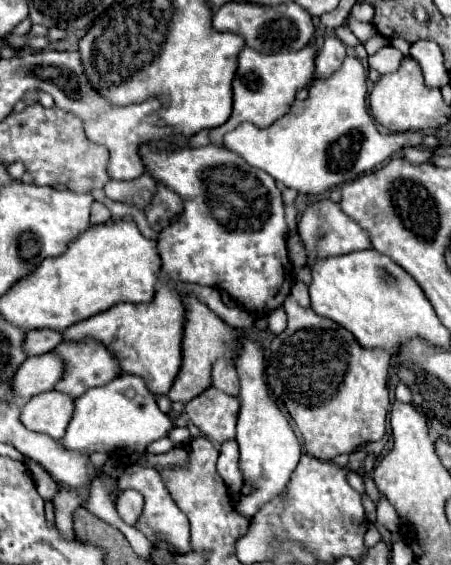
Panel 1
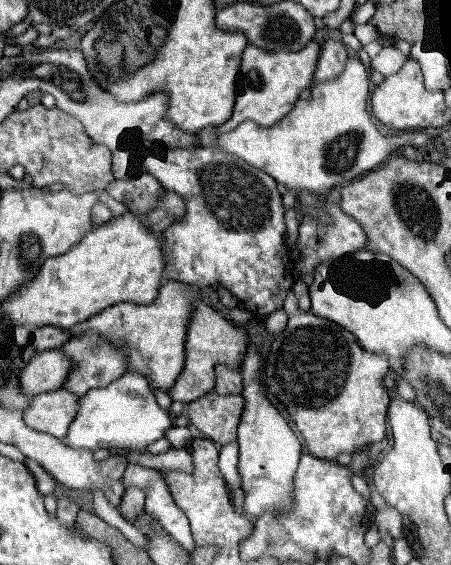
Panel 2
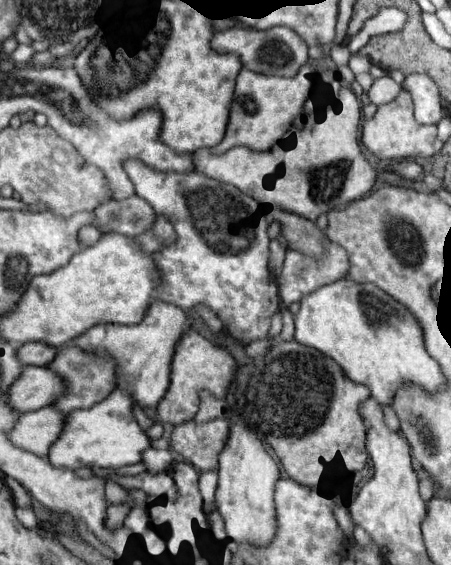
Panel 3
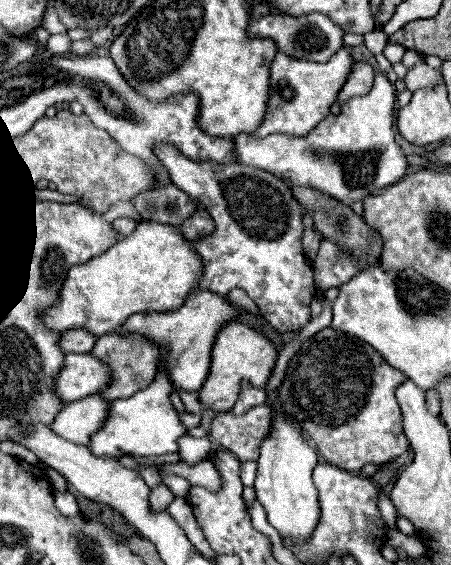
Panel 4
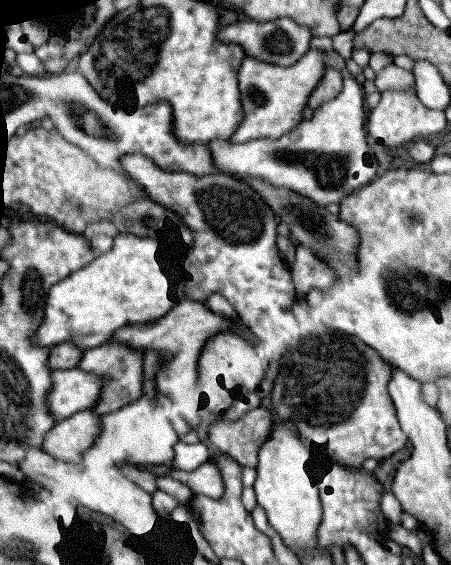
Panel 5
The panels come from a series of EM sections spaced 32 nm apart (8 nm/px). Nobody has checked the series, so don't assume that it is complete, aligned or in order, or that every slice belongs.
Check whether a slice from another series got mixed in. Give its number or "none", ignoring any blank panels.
none

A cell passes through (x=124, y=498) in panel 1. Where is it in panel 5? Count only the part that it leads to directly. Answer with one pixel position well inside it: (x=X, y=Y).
(x=163, y=504)

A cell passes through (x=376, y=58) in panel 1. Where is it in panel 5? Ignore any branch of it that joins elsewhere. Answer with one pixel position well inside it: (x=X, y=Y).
(x=393, y=77)

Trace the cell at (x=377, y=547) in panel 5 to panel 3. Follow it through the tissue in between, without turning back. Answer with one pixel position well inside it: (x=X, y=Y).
(x=308, y=540)

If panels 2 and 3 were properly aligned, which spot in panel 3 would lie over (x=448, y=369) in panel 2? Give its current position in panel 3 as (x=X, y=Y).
(x=430, y=400)

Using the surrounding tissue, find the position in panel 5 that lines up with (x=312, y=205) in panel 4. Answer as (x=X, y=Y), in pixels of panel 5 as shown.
(x=287, y=210)

